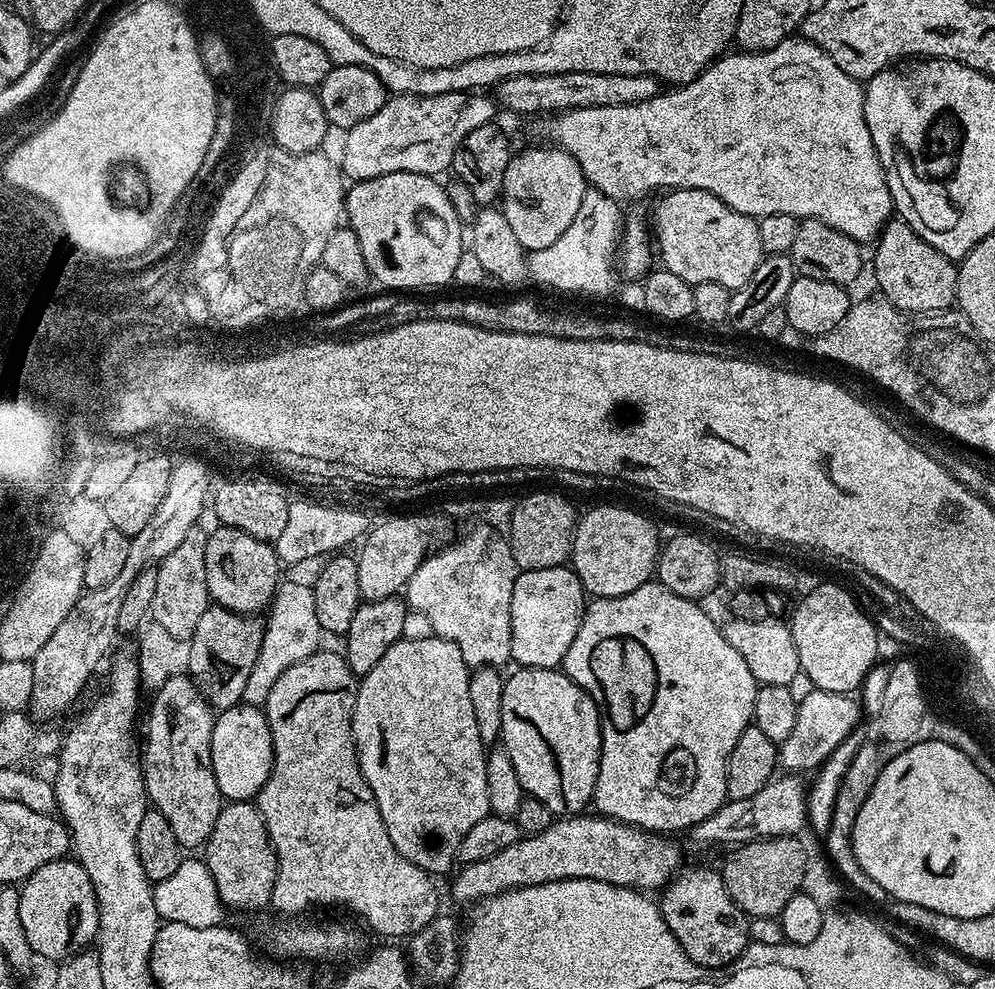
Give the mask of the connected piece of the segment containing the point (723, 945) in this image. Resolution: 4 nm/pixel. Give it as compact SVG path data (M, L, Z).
M704 868L690 872L681 871L663 889L662 895L664 897L659 897L658 900L662 918L666 926L670 926L674 938L678 938L682 950L686 950L686 954L692 959L693 965L702 968L724 968L732 964L748 948L750 943L749 917L736 905L734 898L730 898L724 885L724 877L719 871L707 872Z

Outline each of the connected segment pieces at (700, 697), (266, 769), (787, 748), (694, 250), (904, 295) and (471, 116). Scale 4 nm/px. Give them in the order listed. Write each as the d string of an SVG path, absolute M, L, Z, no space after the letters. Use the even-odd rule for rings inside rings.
M649 582L638 586L638 590L630 590L630 594L602 596L587 601L584 609L584 617L582 618L582 626L578 630L574 642L570 642L570 650L566 650L566 658L562 665L562 671L564 671L578 687L582 690L586 690L590 694L590 698L596 703L596 707L600 710L600 769L598 770L598 782L594 786L592 804L594 805L595 811L601 816L607 816L610 820L620 820L624 824L633 824L635 828L645 828L647 832L676 834L672 832L680 832L683 828L684 831L691 830L698 822L710 818L710 814L714 814L728 800L728 791L726 790L726 766L730 762L730 753L733 752L738 738L742 738L742 730L746 730L753 723L754 698L756 697L758 683L754 674L750 672L750 667L746 664L745 659L742 658L742 654L738 654L738 650L734 650L734 646L730 646L730 642L726 642L721 625L719 623L715 624L715 622L699 608L700 606L697 601L682 598L678 594L674 594L665 584L659 582Z
M243 702L223 709L212 731L212 765L225 801L251 801L262 790L272 769L272 735L263 707Z
M820 688L808 690L805 696L798 700L798 719L794 721L794 730L790 730L790 738L786 738L778 748L778 764L781 769L792 774L804 774L807 768L819 769L823 762L831 755L850 733L855 731L862 717L861 701L855 695L842 692L823 692Z
M678 188L661 196L664 197L656 204L654 244L658 249L659 263L663 268L670 270L670 274L678 274L678 278L691 285L718 282L718 286L726 286L733 290L746 286L746 282L750 282L750 274L758 270L761 260L766 255L762 250L762 242L758 242L756 220L726 206L726 202L714 198L714 194L706 190Z
M899 218L889 219L874 241L876 253L870 256L870 268L876 271L876 284L881 288L883 299L893 304L899 312L909 314L935 314L951 309L956 299L957 265L942 255L930 242L926 242L914 229Z
M451 92L440 95L406 95L397 93L382 106L374 116L366 118L352 128L347 129L344 140L344 152L340 157L340 169L343 177L352 182L381 177L382 174L406 172L422 173L435 177L451 167L453 155L460 145L479 126L495 121L498 106L493 97L480 92Z

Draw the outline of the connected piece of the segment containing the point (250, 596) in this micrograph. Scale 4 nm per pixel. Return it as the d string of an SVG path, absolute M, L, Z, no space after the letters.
M216 526L216 529L211 529L205 544L205 562L206 586L211 603L222 608L229 608L231 612L256 614L267 609L272 603L272 596L276 593L276 585L282 580L282 565L276 559L275 547L267 540L250 538L250 534L246 534L242 530L223 526Z

